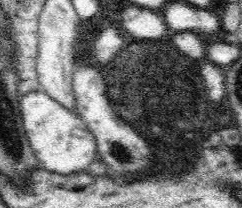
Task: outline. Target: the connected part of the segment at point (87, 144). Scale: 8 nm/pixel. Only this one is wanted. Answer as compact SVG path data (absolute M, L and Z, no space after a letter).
M40 89L19 97L18 108L21 110L29 145L45 170L73 174L74 170L91 169L97 163L99 154L94 135L88 129L87 122L75 112L71 112Z

